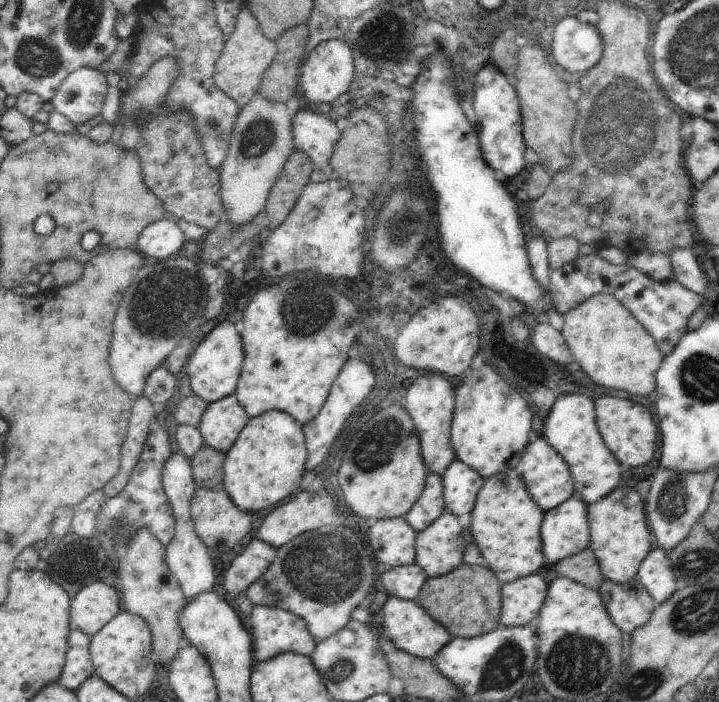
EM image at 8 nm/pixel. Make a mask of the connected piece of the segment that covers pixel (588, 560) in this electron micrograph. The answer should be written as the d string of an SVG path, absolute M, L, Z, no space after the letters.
M589 546L582 552L557 562L554 565L554 570L560 576L571 578L595 591L598 591L606 579L594 551Z

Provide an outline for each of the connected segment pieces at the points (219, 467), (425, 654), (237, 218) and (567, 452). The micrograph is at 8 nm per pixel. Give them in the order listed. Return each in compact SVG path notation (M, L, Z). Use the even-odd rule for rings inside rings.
M204 445L190 458L193 479L198 489L222 491L223 462L226 453Z
M389 596L386 602L384 600L380 602L384 615L384 634L396 645L396 648L423 659L433 659L452 640L453 636L445 626L436 622L418 603L392 596Z
M258 92L254 98L241 107L236 124L231 132L231 143L221 166L221 199L225 206L222 220L231 222L233 225L242 226L248 224L262 209L272 186L277 181L289 156L294 151L293 146L293 122L288 113L286 103L268 100Z
M558 391L558 396L546 418L543 429L537 436L546 442L566 461L575 482L573 496L592 504L608 496L616 487L623 485L625 467L608 450L598 430L594 398L584 394Z

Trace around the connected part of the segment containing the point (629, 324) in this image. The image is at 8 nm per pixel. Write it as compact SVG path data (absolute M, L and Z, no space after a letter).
M598 293L563 315L562 336L576 362L593 382L644 398L655 392L656 375L665 356L648 331L617 297Z

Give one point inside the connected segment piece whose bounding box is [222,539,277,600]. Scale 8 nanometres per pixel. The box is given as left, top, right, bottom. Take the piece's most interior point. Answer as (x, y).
(246, 568)

